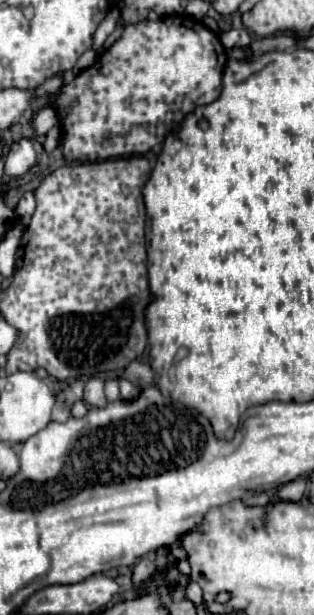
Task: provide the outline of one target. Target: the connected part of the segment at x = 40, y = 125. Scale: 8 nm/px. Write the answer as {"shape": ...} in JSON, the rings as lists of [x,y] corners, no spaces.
{"shape":[[[42,108],[42,110],[38,110],[36,116],[30,118],[30,126],[32,126],[34,134],[38,134],[38,136],[44,136],[56,124],[58,124],[58,116],[56,116],[54,108]]]}

